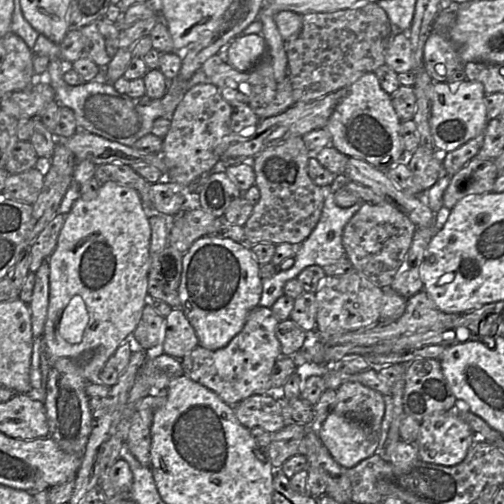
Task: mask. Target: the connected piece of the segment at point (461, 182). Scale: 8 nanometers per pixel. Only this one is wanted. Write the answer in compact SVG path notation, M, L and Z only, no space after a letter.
M472 158L462 169L451 176L443 195L443 207L452 209L461 199L492 192L499 175L494 160Z

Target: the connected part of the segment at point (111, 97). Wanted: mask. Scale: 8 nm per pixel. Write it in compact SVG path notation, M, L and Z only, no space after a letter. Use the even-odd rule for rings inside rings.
M39 35L32 50L34 54L49 58L45 79L55 92L55 100L70 108L75 115L78 130L83 130L111 141L133 146L143 136L152 133L153 122L157 118L171 120L173 114L189 89L197 84L208 82L203 68L199 69L189 80L183 81L179 77L170 80L166 94L159 99L149 98L147 95L132 98L126 93L118 92L111 83L98 78L81 85L71 86L63 78L65 72L72 68L69 63L59 56L60 47L44 35Z

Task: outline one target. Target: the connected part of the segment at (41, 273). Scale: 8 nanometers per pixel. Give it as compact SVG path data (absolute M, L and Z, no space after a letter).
M44 260L35 272L35 284L31 301L28 304L31 312L32 333L34 338L42 338L49 305L49 264Z

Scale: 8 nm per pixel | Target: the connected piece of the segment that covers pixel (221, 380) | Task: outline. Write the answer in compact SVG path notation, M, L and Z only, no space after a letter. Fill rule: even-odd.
M257 306L248 315L243 329L225 347L212 351L198 345L183 357L184 374L233 407L254 394L272 393L272 370L282 356L276 337L278 322L270 308Z

